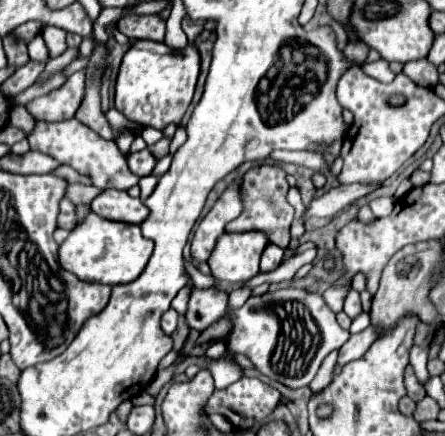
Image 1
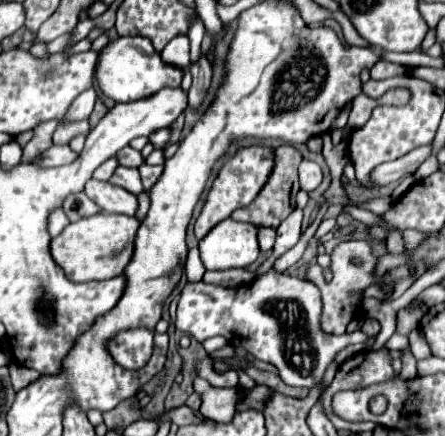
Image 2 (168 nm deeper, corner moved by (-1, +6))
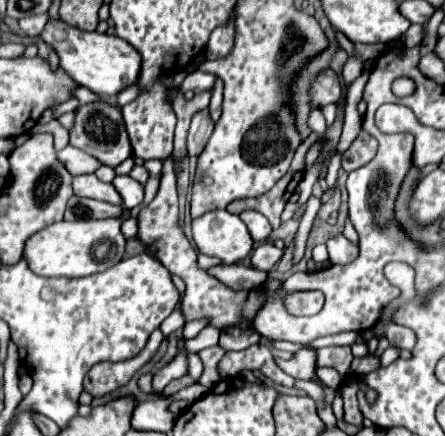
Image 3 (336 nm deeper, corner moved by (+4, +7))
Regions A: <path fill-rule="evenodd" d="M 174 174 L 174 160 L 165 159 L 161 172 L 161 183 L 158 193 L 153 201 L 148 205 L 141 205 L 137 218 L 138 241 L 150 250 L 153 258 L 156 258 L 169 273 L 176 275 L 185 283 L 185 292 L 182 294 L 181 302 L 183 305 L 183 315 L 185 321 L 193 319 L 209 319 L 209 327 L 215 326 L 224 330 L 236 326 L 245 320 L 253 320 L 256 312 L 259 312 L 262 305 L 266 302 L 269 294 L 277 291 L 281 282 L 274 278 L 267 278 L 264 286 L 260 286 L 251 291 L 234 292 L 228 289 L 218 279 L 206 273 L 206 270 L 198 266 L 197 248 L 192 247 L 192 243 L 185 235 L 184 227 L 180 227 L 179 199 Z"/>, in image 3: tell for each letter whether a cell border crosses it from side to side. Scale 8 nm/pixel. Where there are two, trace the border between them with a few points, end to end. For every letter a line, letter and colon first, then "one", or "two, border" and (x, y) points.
A: one

